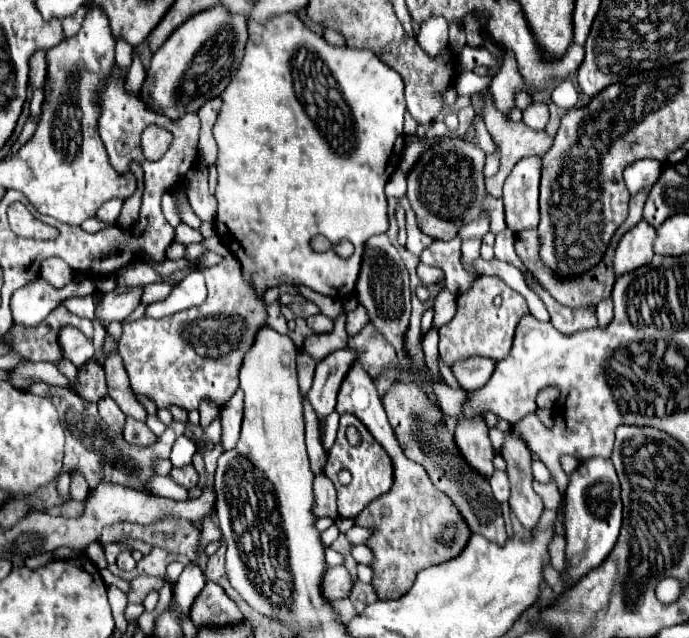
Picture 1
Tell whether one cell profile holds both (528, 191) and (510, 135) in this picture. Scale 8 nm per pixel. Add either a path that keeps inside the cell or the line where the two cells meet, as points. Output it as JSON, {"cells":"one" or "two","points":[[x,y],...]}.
{"cells":"two","points":[[502,198],[505,180],[517,165],[517,162],[525,159],[527,156],[542,155]]}

